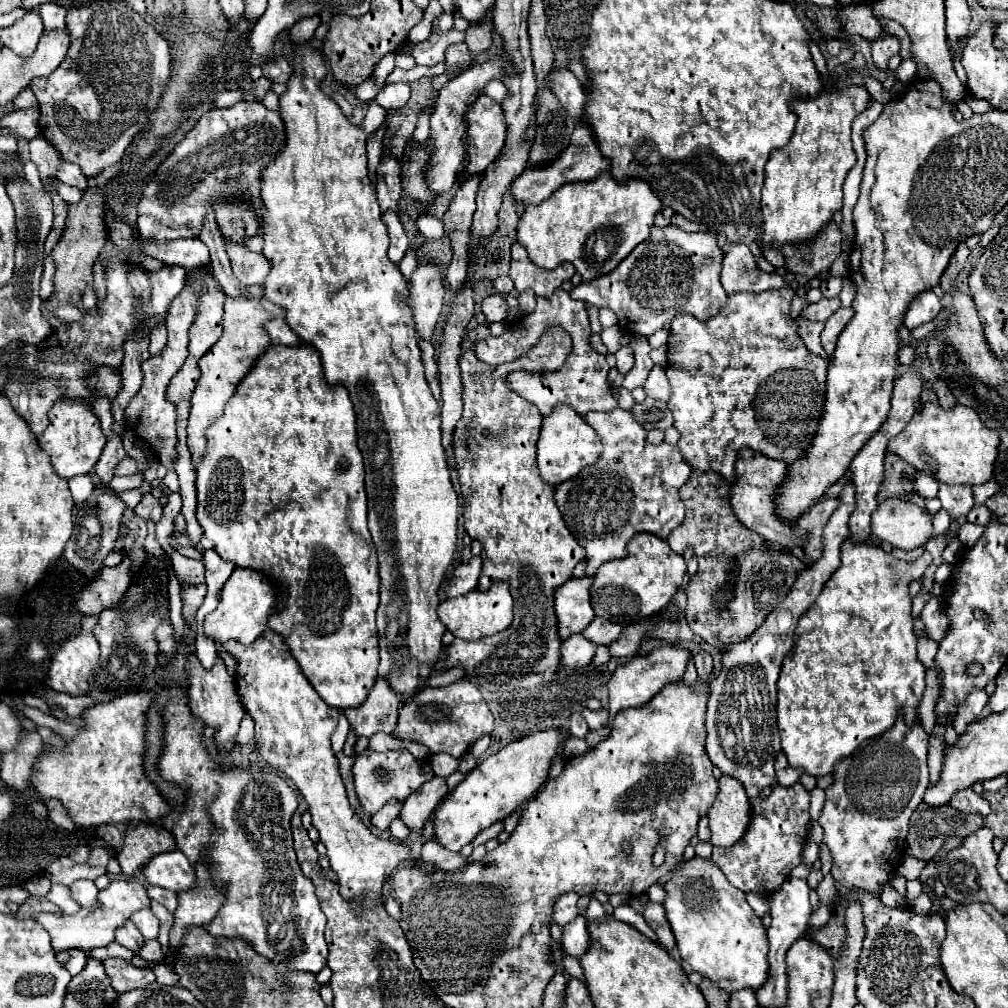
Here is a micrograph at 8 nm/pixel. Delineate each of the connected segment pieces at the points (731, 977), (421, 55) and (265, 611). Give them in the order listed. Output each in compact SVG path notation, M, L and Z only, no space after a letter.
M693 858L689 862L675 868L675 876L665 884L667 898L663 902L667 910L667 920L671 924L679 956L693 966L695 972L699 972L703 978L709 978L725 990L727 994L733 994L735 990L753 988L759 990L767 978L769 978L769 942L767 942L767 928L763 926L761 918L753 912L753 908L745 900L745 892L731 886L731 882L725 878L725 874L715 866L711 860Z
M453 28L449 34L443 34L443 36L431 34L431 38L427 42L413 46L411 56L421 66L435 66L439 62L445 62L445 48L449 44L463 42L463 38L465 38L465 32L461 32L461 30L456 28Z
M237 568L221 590L219 606L205 618L205 634L211 636L221 646L229 640L235 640L239 644L251 644L265 632L267 618L273 612L275 600L277 592L273 590L271 582L263 578L263 574L251 568Z

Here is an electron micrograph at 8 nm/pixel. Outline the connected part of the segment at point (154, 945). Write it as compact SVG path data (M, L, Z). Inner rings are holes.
M147 940L145 946L141 948L139 956L145 958L145 960L163 960L165 952L163 952L163 946L157 940Z

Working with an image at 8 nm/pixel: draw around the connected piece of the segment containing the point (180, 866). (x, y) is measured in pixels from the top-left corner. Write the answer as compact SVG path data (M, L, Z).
M181 850L157 854L143 868L143 874L149 884L173 890L177 894L187 892L191 886L195 886L195 866Z

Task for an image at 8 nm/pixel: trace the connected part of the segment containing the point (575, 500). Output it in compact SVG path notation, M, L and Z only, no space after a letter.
M615 408L611 412L589 412L585 420L599 434L603 442L603 454L593 466L583 468L575 478L559 484L555 488L555 500L563 514L563 520L567 522L567 528L587 552L587 574L595 574L601 564L627 556L627 542L639 532L649 532L667 540L671 530L677 528L685 518L685 506L679 500L677 490L687 482L691 468L687 466L687 462L683 462L677 446L671 446L667 442L661 442L657 446L649 444L647 430L643 430L643 426L639 426L639 422L631 418L631 410Z

